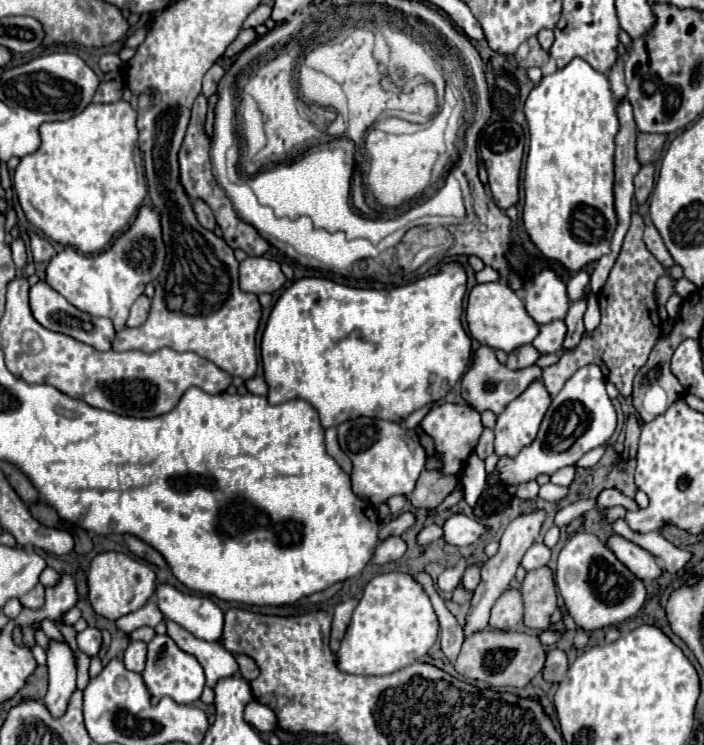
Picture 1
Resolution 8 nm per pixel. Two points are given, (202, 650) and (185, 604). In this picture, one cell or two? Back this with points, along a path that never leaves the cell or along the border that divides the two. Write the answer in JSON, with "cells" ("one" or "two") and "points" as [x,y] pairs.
{"cells":"two","points":[[165,619],[171,619],[174,623],[178,623],[179,626],[190,631],[192,635],[204,639],[204,641],[218,642]]}

